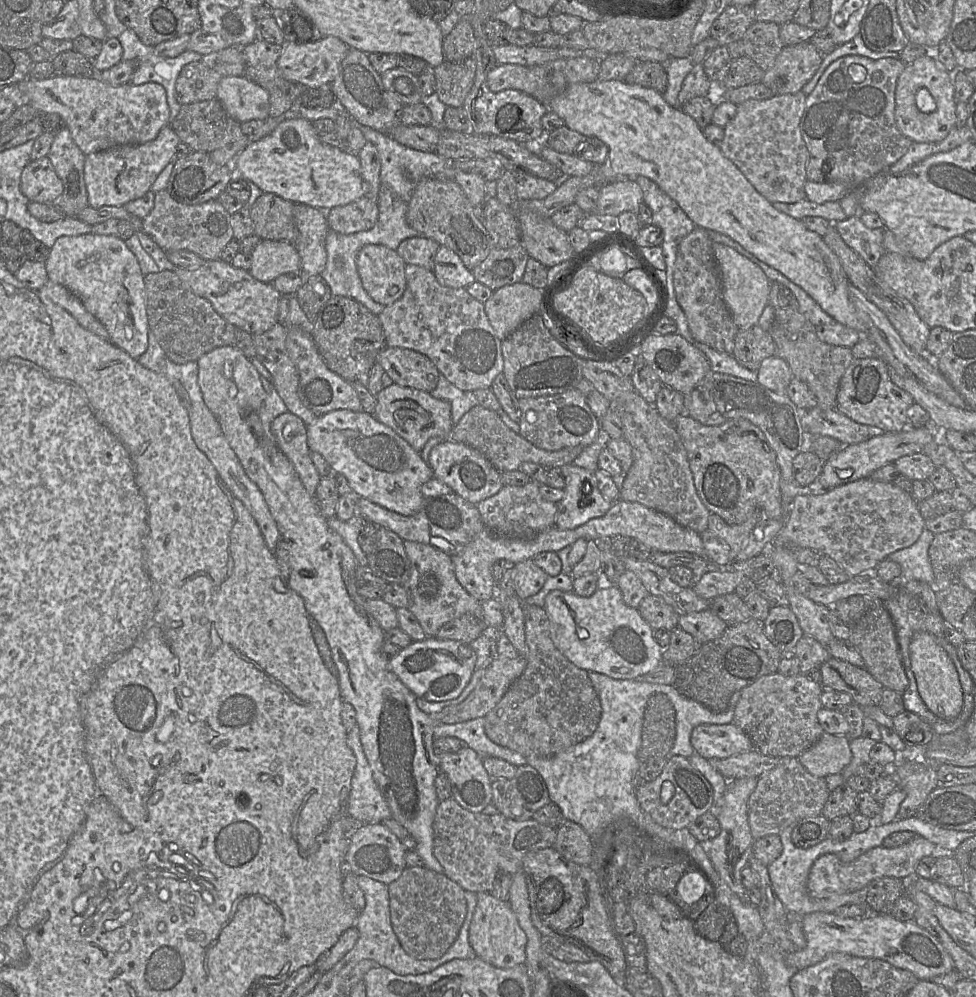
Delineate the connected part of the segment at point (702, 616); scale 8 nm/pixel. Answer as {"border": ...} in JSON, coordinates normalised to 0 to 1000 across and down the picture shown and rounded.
{"border":[[[727,611],[698,616],[695,629],[708,636],[715,644],[722,645],[739,638],[746,626]]]}

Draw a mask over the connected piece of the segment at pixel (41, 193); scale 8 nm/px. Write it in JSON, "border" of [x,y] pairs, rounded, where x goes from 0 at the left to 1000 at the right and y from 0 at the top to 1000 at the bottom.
{"border":[[[48,156],[31,161],[23,172],[20,191],[31,203],[56,205],[65,189]]]}

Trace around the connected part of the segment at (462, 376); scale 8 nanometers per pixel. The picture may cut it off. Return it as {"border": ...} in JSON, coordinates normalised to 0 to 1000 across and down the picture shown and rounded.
{"border":[[[416,265],[416,289],[412,297],[397,306],[387,316],[394,345],[425,351],[438,357],[456,379],[474,392],[503,389],[507,378],[515,373],[516,362],[512,341],[497,314],[496,304],[484,298],[477,289],[452,286],[444,272],[424,265]]]}

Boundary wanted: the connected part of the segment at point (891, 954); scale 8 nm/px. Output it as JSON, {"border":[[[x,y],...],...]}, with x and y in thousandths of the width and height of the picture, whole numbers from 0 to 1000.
{"border":[[[835,915],[823,920],[821,927],[826,941],[825,951],[803,960],[804,966],[817,973],[836,968],[853,956],[903,962],[934,975],[943,984],[955,983],[978,972],[973,957],[965,947],[936,924],[922,924],[907,916],[877,922],[861,920],[856,916]]]}

